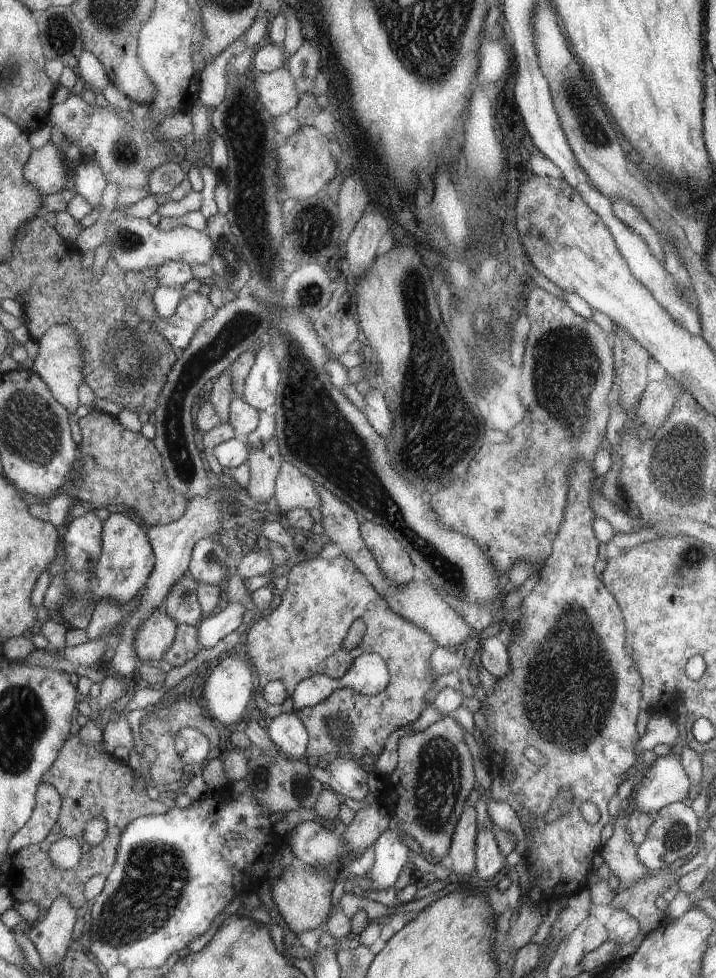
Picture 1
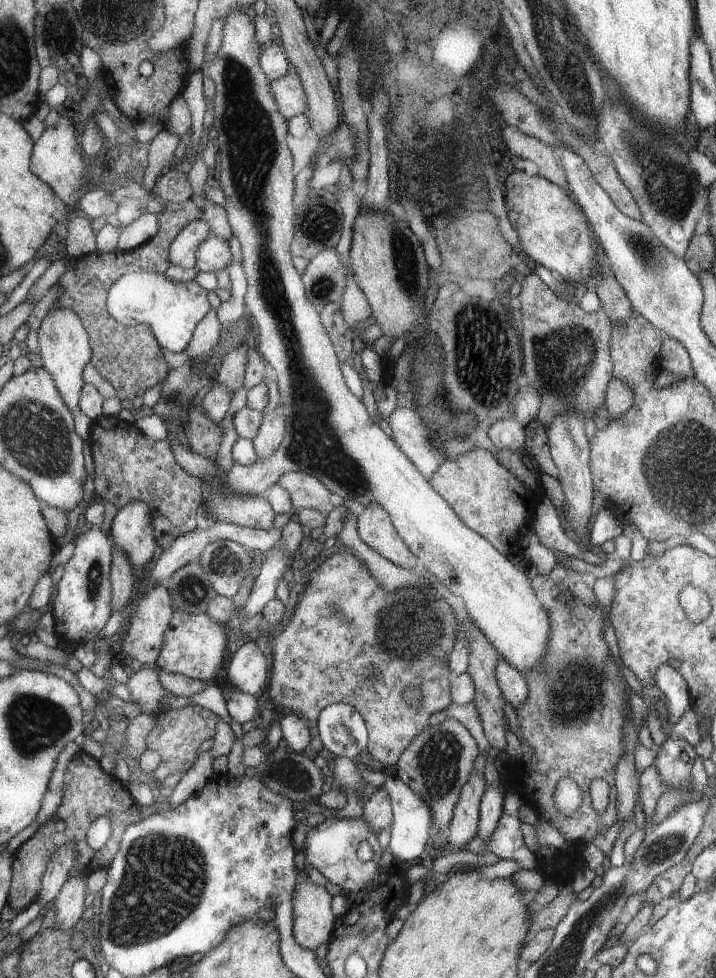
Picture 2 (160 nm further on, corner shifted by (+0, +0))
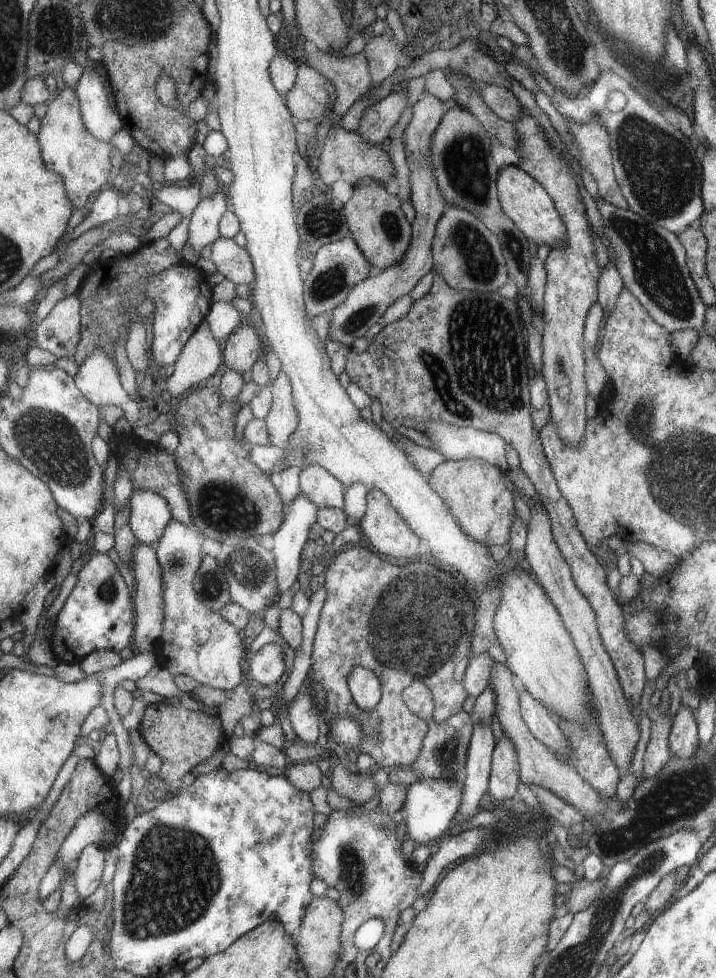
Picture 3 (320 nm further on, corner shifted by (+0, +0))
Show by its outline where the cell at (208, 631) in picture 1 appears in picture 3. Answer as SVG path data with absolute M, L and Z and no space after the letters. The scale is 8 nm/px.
M298 493L286 504L283 524L272 535L274 542L270 550L274 560L276 594L286 594L297 578L299 553L308 539L310 526L316 522L317 505L303 493Z

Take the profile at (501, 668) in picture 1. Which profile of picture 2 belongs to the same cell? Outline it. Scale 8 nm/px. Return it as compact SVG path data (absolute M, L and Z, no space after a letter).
M503 658L497 660L494 675L500 693L504 700L509 702L515 710L526 701L526 695L528 694L527 682L525 682L523 675Z

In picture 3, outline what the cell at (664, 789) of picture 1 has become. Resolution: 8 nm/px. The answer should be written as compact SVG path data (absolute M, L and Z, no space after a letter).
M680 705L672 718L668 745L670 756L687 758L699 746L698 726L696 725L695 712L685 705Z

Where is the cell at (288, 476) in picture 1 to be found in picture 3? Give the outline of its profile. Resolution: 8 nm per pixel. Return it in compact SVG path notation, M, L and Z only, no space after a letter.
M318 464L307 465L299 473L298 490L318 508L341 509L345 502L345 486Z

